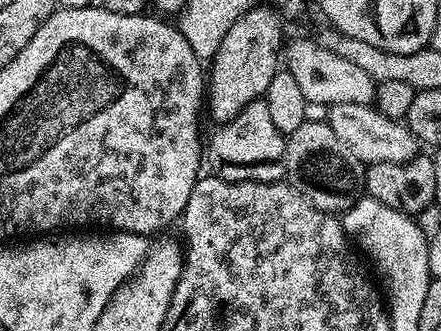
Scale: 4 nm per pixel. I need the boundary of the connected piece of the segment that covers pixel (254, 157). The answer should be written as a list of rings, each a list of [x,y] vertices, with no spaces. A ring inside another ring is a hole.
[[[265,100],[248,103],[230,121],[221,122],[204,149],[209,172],[225,181],[280,181],[286,176],[286,137],[272,123]]]

